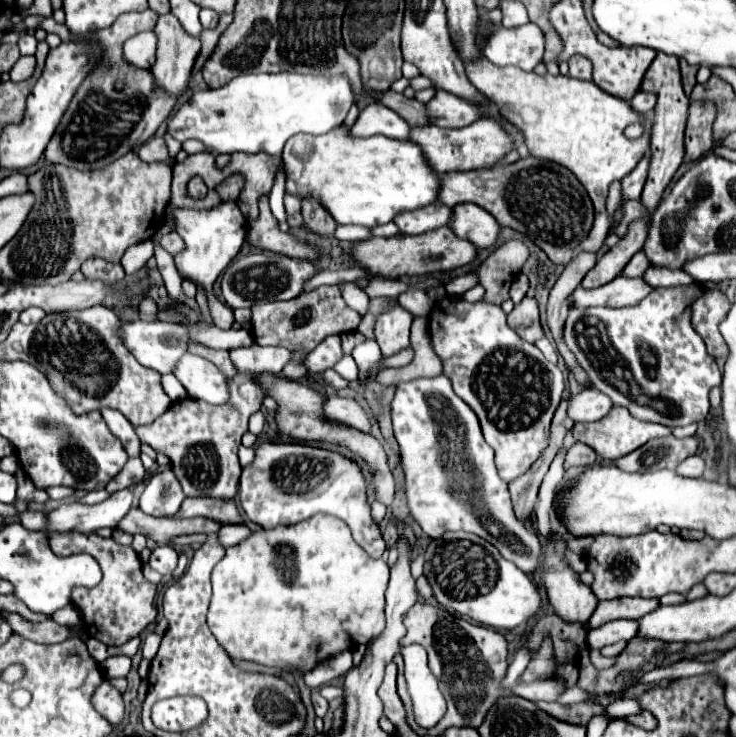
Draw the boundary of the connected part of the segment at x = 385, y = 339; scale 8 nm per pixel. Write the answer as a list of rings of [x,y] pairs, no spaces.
[[[395,305],[381,317],[377,317],[375,323],[375,339],[381,347],[383,357],[391,357],[399,353],[401,349],[409,347],[409,327],[411,327],[413,315],[405,313],[401,305]]]

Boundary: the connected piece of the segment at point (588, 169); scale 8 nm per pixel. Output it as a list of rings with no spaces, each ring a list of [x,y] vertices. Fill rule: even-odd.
[[[479,15],[479,23],[477,23],[477,33],[475,33],[475,45],[477,45],[477,49],[479,49],[479,59],[477,61],[463,61],[463,65],[465,65],[465,71],[467,71],[467,77],[469,77],[469,81],[481,91],[481,93],[485,93],[495,105],[497,105],[497,109],[499,109],[499,115],[505,119],[505,121],[509,121],[511,125],[515,125],[521,133],[523,133],[523,139],[525,139],[525,145],[527,145],[527,149],[529,149],[529,153],[533,155],[533,157],[539,157],[539,159],[549,159],[549,161],[553,161],[553,163],[559,163],[559,165],[563,165],[563,167],[567,167],[579,181],[581,181],[581,185],[587,189],[587,193],[589,193],[589,197],[591,197],[591,201],[593,201],[593,205],[595,205],[595,221],[593,221],[593,227],[591,227],[591,231],[589,231],[589,235],[587,235],[587,239],[585,241],[581,241],[581,245],[577,247],[577,251],[591,251],[591,253],[597,253],[599,249],[601,249],[601,245],[603,245],[603,241],[605,241],[605,237],[607,237],[607,233],[609,233],[609,217],[607,217],[607,209],[605,209],[605,197],[607,197],[607,189],[609,189],[609,185],[611,185],[611,181],[619,181],[619,179],[623,179],[627,173],[631,173],[633,169],[635,169],[635,165],[637,165],[637,161],[647,153],[647,147],[649,147],[649,131],[651,131],[651,127],[647,125],[647,121],[645,121],[645,117],[643,115],[639,115],[639,113],[635,113],[631,107],[629,107],[629,103],[627,101],[621,101],[621,99],[617,99],[617,97],[613,97],[613,95],[609,95],[609,93],[605,93],[605,91],[601,91],[593,81],[581,81],[581,79],[573,79],[573,77],[565,77],[565,75],[537,75],[537,73],[527,73],[527,71],[523,71],[523,69],[519,69],[519,67],[497,67],[497,65],[493,65],[491,61],[487,61],[487,57],[483,55],[483,47],[487,45],[487,41],[489,41],[489,37],[491,37],[491,31],[489,29],[485,29],[483,27],[483,23],[481,23],[481,15]],[[633,121],[645,121],[645,127],[647,127],[647,133],[645,133],[645,137],[641,137],[641,139],[627,139],[625,135],[623,135],[623,129],[625,129],[625,125],[629,125],[629,123],[633,123]]]

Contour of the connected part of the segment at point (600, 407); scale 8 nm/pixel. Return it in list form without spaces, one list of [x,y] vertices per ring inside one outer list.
[[[583,389],[581,393],[573,395],[567,399],[567,415],[575,423],[589,423],[589,421],[599,421],[609,413],[613,407],[613,401],[605,397],[605,393],[597,389]]]

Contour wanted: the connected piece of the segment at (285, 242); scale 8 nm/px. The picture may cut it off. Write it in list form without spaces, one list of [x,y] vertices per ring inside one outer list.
[[[268,196],[261,197],[259,201],[259,219],[255,219],[245,235],[245,241],[257,249],[271,249],[289,257],[299,257],[299,259],[315,259],[317,249],[299,243],[287,233],[281,233],[277,229],[277,219],[271,215],[269,209]]]

